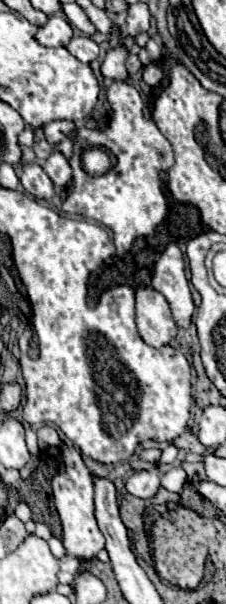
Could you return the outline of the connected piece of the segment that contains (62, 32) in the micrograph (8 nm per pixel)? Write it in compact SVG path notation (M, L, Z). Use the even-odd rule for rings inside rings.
M49 16L47 24L41 26L35 34L35 40L41 46L67 46L71 40L71 26L61 16Z

